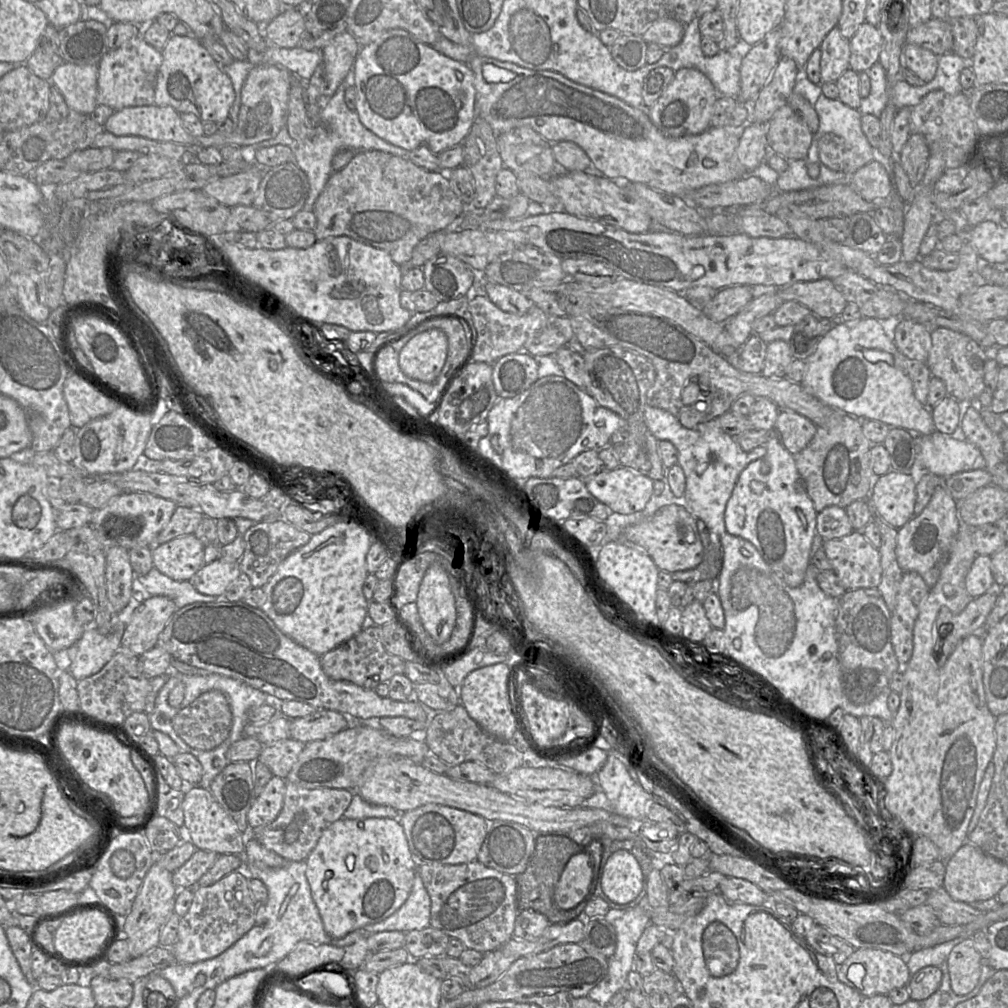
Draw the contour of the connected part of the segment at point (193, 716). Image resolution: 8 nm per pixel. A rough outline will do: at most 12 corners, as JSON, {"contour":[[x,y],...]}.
{"contour":[[210,690],[172,725],[187,745],[209,751],[228,738],[228,697]]}

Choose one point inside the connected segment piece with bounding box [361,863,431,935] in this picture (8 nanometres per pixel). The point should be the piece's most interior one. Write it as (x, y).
(414, 914)

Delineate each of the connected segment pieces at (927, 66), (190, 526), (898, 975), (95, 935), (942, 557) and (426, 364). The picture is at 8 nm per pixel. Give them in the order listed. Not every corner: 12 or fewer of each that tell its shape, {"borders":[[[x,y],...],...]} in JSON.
{"borders":[[[913,43],[901,52],[907,67],[925,83],[938,68],[938,55]],[[177,506],[155,545],[194,534],[204,515]],[[855,949],[837,966],[863,997],[907,986],[906,958]],[[99,911],[65,918],[54,947],[67,958],[95,954],[110,930]],[[940,484],[898,529],[901,569],[933,587],[959,528],[958,501]],[[434,328],[411,338],[398,363],[413,380],[433,383],[448,340]]]}

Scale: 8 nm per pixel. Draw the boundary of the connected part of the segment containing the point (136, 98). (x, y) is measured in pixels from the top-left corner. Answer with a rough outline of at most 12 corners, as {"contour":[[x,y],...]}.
{"contour":[[139,35],[98,63],[97,105],[153,105],[161,50]]}

